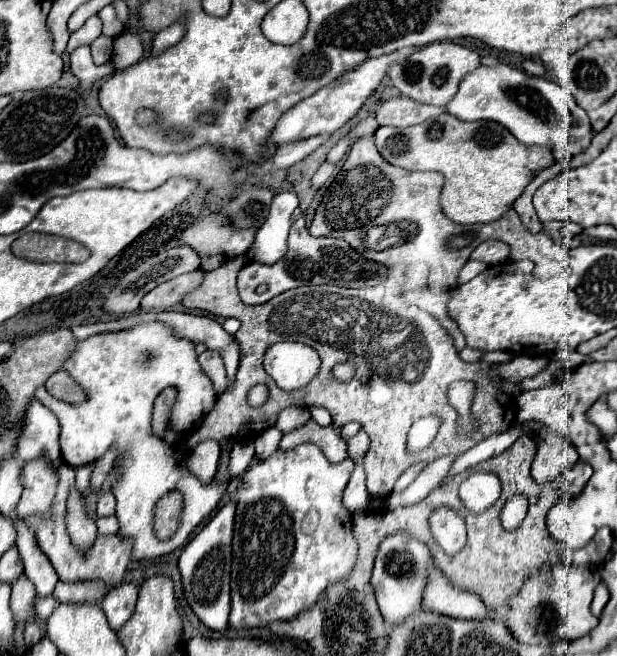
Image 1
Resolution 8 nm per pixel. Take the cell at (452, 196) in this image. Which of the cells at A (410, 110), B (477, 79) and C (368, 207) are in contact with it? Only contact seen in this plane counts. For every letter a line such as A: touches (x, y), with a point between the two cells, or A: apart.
A: touches (397, 126)
B: touches (514, 136)
C: touches (441, 188)

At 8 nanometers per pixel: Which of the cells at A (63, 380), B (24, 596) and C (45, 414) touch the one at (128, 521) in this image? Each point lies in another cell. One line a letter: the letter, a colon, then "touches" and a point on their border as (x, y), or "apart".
A: touches (76, 383)
B: apart
C: touches (58, 423)

